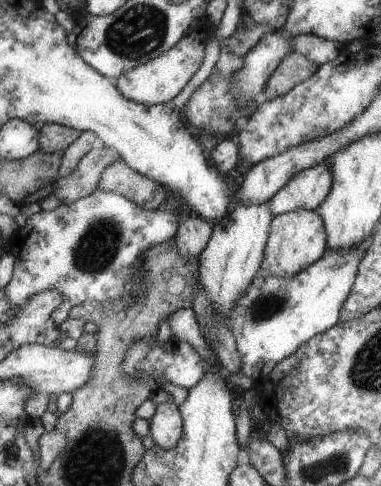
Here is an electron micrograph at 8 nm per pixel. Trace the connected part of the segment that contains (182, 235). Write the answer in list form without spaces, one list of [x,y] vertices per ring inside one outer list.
[[[192,214],[181,222],[176,234],[176,247],[186,259],[200,260],[200,254],[210,243],[214,227],[206,221]]]

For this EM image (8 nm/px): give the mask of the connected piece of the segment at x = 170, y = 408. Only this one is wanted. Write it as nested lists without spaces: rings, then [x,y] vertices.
[[[163,403],[155,408],[150,420],[150,434],[155,445],[171,450],[183,438],[184,418],[180,406],[175,403]]]

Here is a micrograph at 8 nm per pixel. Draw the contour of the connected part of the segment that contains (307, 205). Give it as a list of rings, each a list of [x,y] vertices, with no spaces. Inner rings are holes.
[[[321,164],[304,170],[294,176],[273,198],[268,202],[274,216],[279,216],[291,211],[307,209],[316,211],[320,204],[329,196],[333,186],[333,173],[329,165]]]

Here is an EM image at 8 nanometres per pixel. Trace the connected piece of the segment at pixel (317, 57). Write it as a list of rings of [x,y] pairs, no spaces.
[[[295,35],[290,38],[292,48],[300,53],[308,54],[318,65],[335,60],[341,54],[345,44],[337,41],[326,41],[316,36]]]

